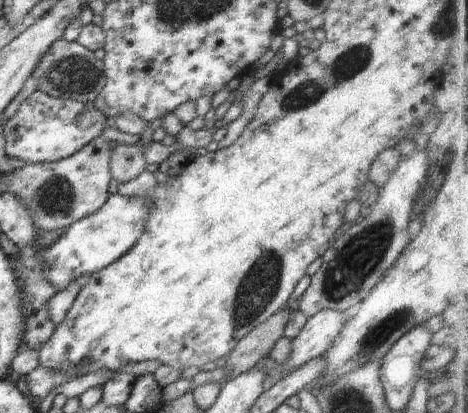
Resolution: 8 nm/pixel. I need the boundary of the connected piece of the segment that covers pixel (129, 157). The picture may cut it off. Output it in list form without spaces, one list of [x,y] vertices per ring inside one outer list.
[[[118,144],[112,151],[110,173],[119,184],[134,180],[145,172],[146,166],[144,152],[136,145]]]

